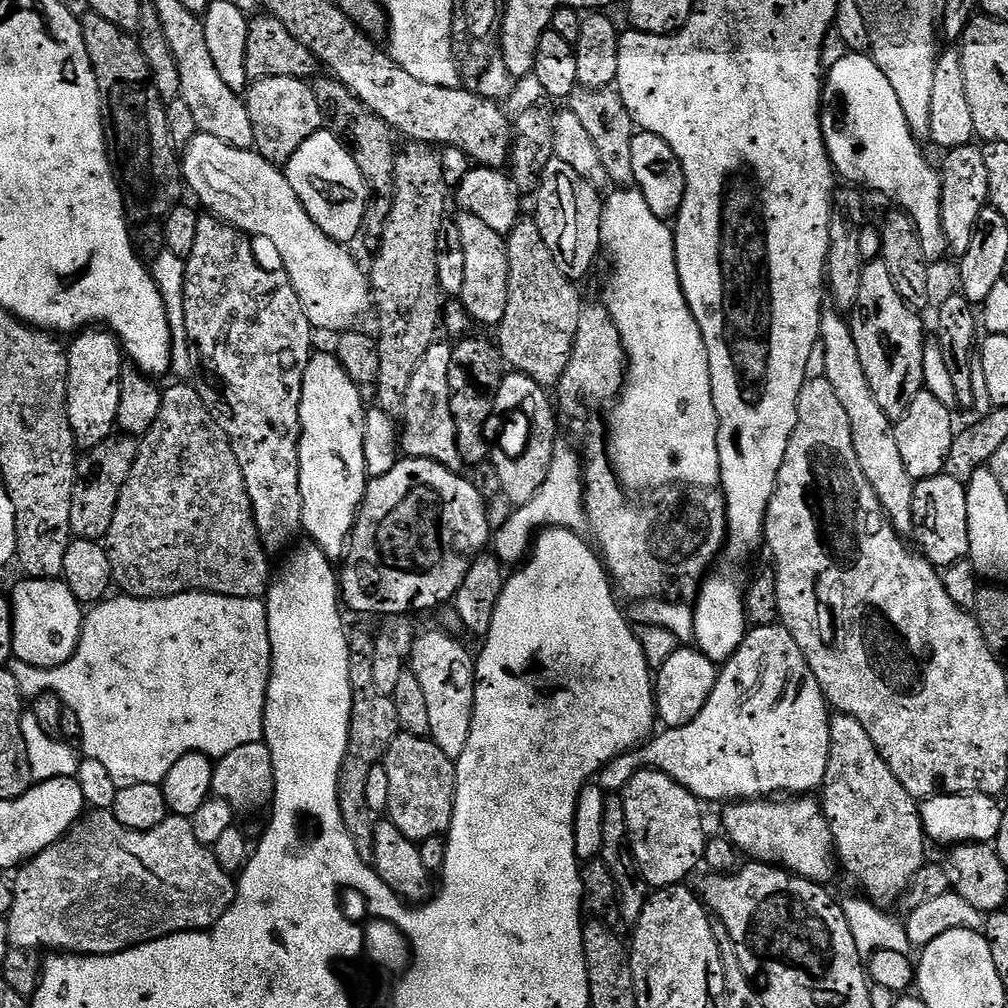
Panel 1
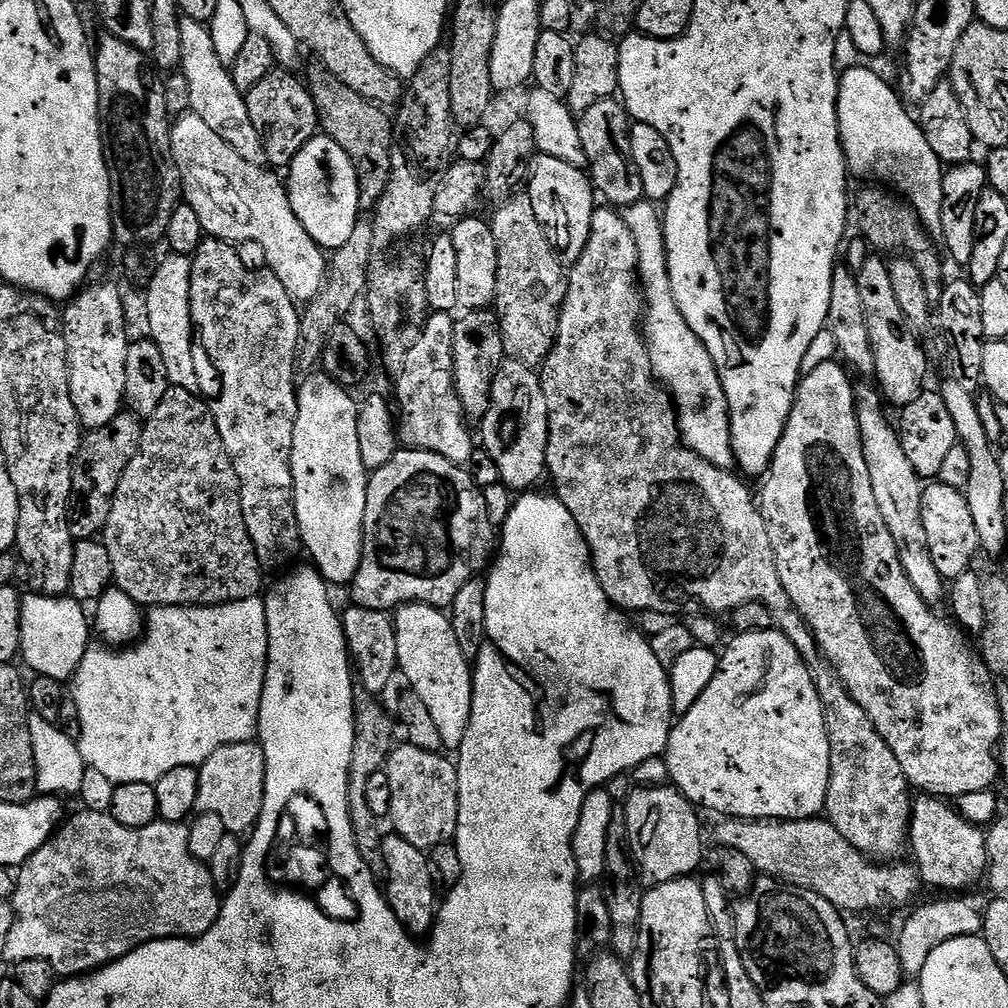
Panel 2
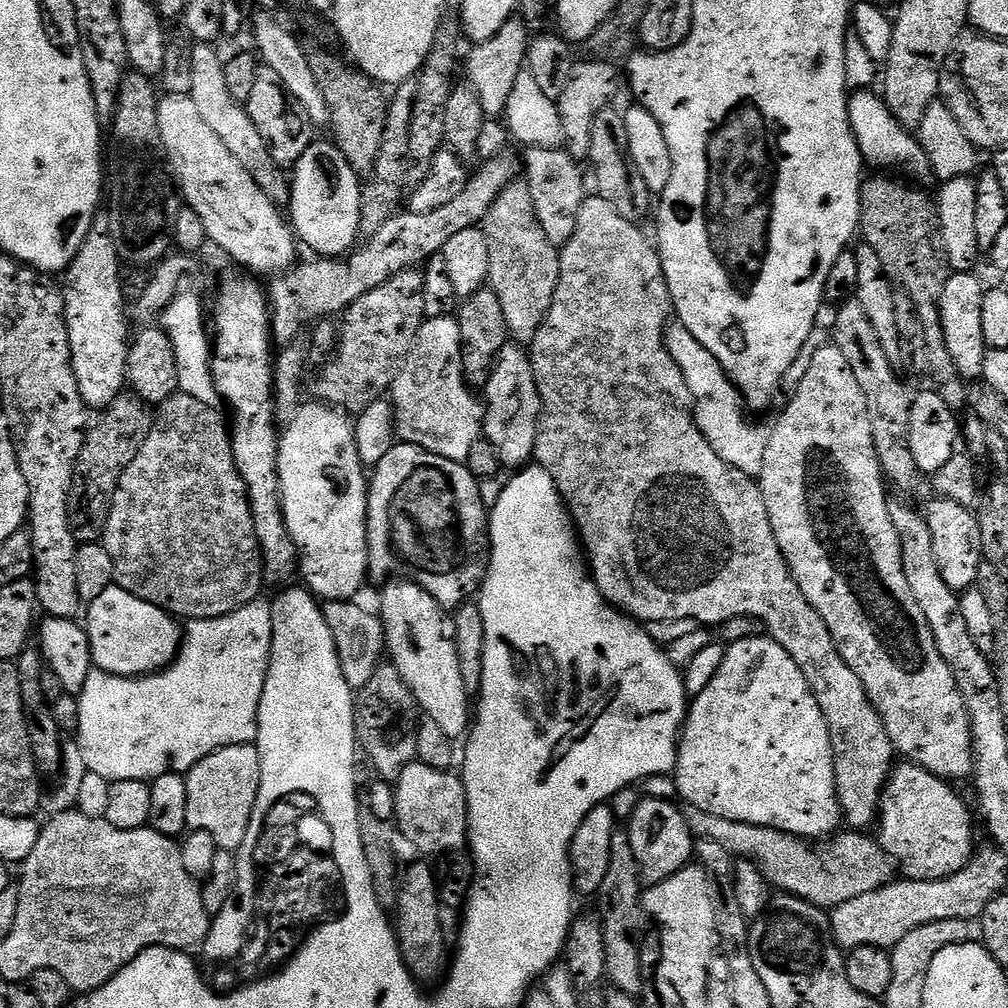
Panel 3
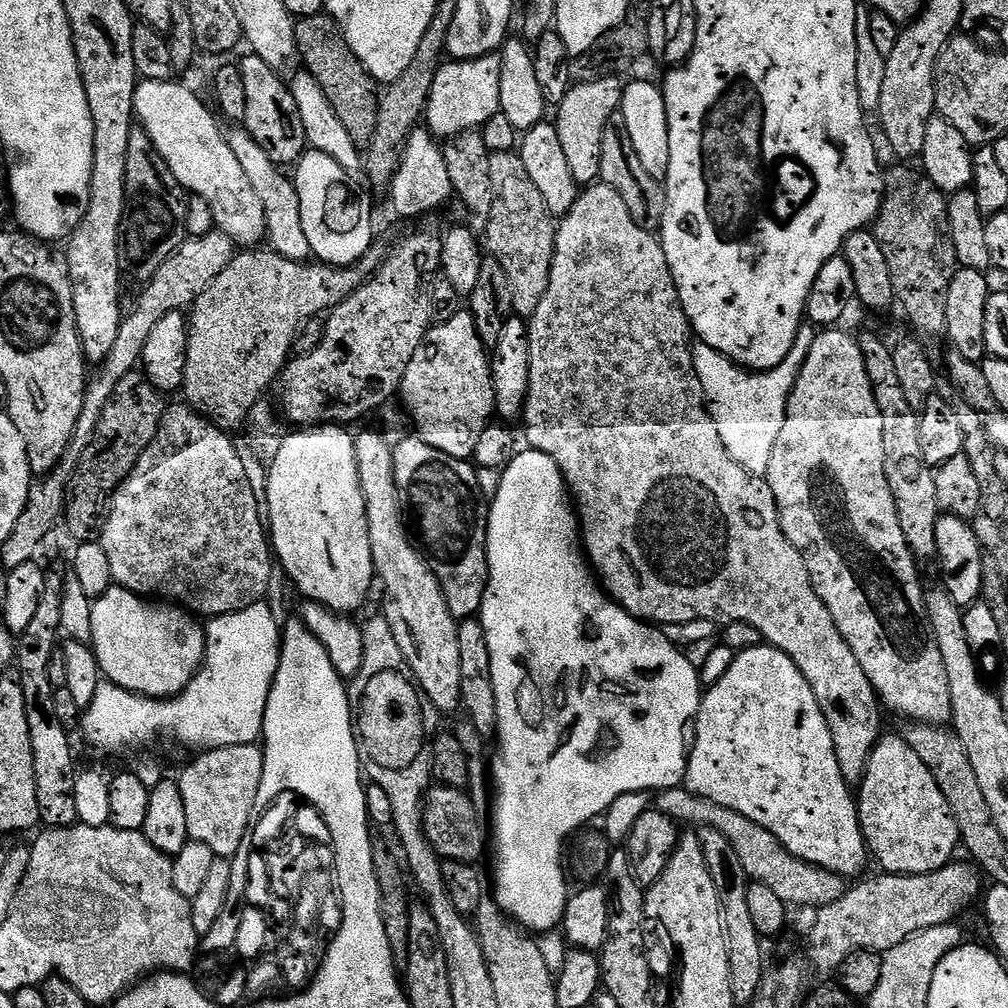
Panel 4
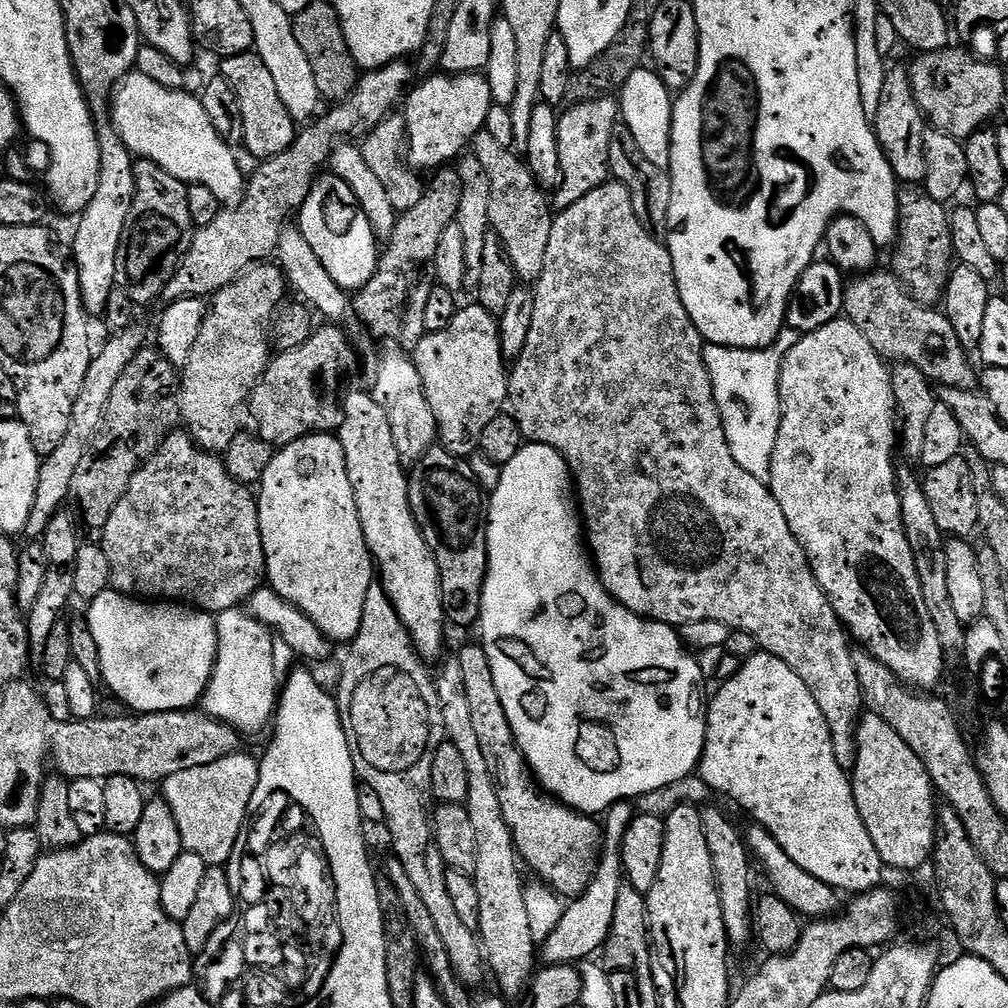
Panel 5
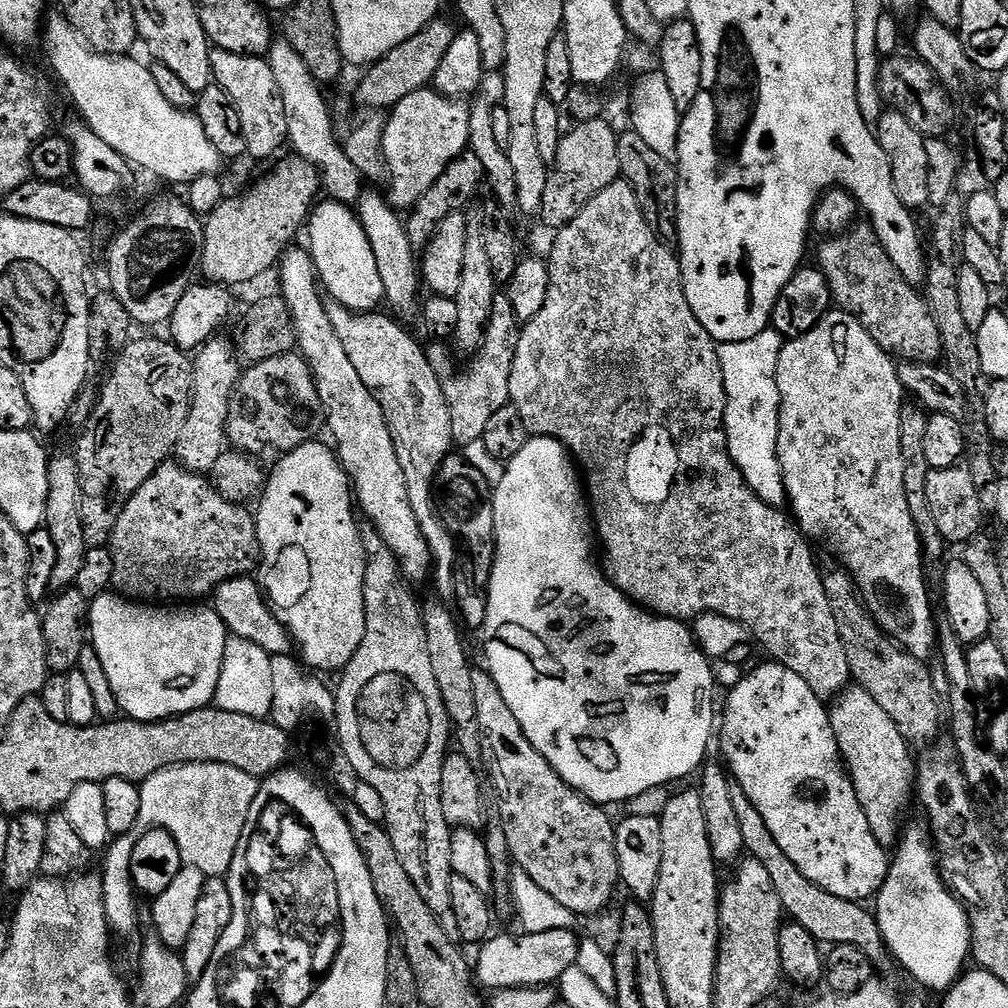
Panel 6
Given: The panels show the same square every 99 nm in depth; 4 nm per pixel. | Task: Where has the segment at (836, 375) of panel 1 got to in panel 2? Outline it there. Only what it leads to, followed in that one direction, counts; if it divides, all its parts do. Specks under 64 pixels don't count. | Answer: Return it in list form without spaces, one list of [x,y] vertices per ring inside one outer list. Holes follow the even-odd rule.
[[[860,383],[855,385],[855,390],[862,454],[866,458],[866,470],[870,470],[870,486],[874,486],[874,502],[878,502],[882,522],[886,522],[886,530],[890,538],[894,538],[894,546],[898,546],[898,558],[902,562],[902,570],[906,570],[906,578],[910,578],[910,586],[914,586],[914,590],[918,590],[918,594],[928,604],[943,605],[946,600],[946,582],[934,566],[934,554],[930,554],[930,542],[926,542],[926,529],[922,526],[922,494],[925,490],[922,477],[914,470],[914,466],[910,466],[910,461],[906,458],[906,450],[902,450],[897,425],[893,421],[891,424],[887,414],[884,413],[886,406],[879,391],[875,387],[867,388],[866,385]]]

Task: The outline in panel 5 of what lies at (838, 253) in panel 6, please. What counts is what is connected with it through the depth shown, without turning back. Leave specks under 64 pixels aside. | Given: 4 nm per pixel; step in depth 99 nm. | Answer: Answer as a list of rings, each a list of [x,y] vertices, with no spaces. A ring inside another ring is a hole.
[[[873,270],[855,277],[856,280],[844,289],[843,315],[851,320],[862,334],[866,334],[866,342],[874,346],[879,356],[888,362],[899,362],[902,364],[913,364],[922,370],[922,374],[935,385],[946,388],[957,388],[958,390],[973,391],[978,384],[977,369],[972,369],[969,353],[964,351],[962,342],[958,342],[958,334],[954,334],[954,326],[950,326],[947,316],[943,311],[935,307],[919,304],[911,297],[904,286],[897,280],[896,276],[887,271]]]

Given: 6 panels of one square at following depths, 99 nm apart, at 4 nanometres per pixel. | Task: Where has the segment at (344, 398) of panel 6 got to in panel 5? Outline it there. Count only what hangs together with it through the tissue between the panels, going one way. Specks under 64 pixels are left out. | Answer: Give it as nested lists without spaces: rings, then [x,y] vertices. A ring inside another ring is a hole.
[[[371,391],[352,392],[345,398],[338,439],[350,474],[350,490],[354,490],[354,502],[358,506],[358,522],[362,522],[379,583],[384,585],[390,602],[394,602],[394,610],[398,610],[398,618],[402,618],[411,634],[412,645],[421,660],[439,661],[445,655],[444,583],[440,580],[436,555],[430,550],[412,513],[408,497],[410,476],[406,462],[398,454],[398,446],[394,446],[390,418],[386,418],[386,410],[374,402]]]

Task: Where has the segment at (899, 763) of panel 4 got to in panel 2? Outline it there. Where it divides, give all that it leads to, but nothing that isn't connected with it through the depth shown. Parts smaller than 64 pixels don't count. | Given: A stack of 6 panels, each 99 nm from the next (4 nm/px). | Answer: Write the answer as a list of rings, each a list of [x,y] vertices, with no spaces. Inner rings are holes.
[[[927,794],[921,795],[912,806],[912,826],[908,829],[911,859],[920,871],[920,879],[932,888],[945,888],[945,893],[960,894],[963,888],[972,888],[976,883],[985,879],[988,870],[988,851],[986,842],[988,837],[983,827],[977,826],[964,819],[955,807],[952,808],[947,799],[937,798]]]

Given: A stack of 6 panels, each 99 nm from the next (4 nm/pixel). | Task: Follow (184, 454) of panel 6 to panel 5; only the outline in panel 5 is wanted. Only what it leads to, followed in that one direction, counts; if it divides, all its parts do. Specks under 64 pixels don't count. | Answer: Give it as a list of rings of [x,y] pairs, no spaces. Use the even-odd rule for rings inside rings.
[[[261,262],[211,297],[208,313],[202,322],[202,334],[198,334],[194,350],[190,350],[190,362],[186,362],[182,370],[179,395],[183,427],[199,448],[205,448],[213,454],[223,454],[228,451],[230,442],[234,442],[234,438],[242,431],[243,424],[240,423],[246,420],[248,399],[256,389],[256,383],[268,369],[270,325],[280,305],[285,303],[284,291],[287,293],[289,288],[283,271],[275,263]]]

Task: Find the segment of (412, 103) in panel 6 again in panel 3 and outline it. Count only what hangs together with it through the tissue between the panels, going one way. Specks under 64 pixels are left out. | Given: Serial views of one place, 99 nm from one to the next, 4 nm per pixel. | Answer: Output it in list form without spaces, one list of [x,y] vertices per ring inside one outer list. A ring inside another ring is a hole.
[[[513,18],[506,22],[506,26],[502,26],[502,30],[498,30],[498,34],[494,34],[494,38],[490,38],[484,44],[475,45],[467,53],[462,64],[463,75],[464,72],[468,75],[467,83],[478,94],[482,110],[489,117],[500,118],[507,113],[514,81],[526,68],[529,39],[530,32],[523,20]]]

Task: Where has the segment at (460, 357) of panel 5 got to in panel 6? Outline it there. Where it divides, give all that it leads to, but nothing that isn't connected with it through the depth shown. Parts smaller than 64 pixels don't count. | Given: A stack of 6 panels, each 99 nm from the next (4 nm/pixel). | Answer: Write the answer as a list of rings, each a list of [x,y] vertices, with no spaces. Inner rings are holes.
[[[497,294],[488,324],[484,327],[484,341],[480,351],[469,359],[472,361],[465,372],[456,372],[456,364],[452,361],[453,353],[448,353],[443,343],[432,342],[427,345],[428,361],[430,366],[434,366],[434,374],[438,374],[440,385],[446,394],[446,402],[450,406],[452,438],[457,445],[472,444],[475,440],[476,443],[483,441],[484,431],[492,415],[498,414],[502,406],[510,403],[510,370],[514,366],[521,327],[507,295]]]

